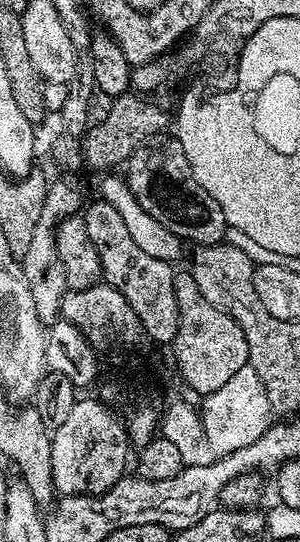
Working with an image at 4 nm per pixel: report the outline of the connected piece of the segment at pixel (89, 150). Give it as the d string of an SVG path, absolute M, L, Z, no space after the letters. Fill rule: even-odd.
M136 92L117 95L106 114L106 116L95 125L93 123L86 131L82 144L80 143L80 154L82 160L100 172L110 172L118 165L120 167L127 163L130 155L146 139L163 133L170 124L170 116L153 99L140 95ZM84 156L84 158L83 158Z

